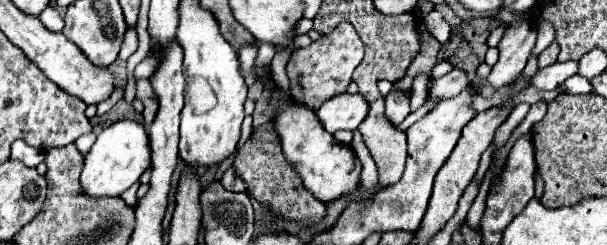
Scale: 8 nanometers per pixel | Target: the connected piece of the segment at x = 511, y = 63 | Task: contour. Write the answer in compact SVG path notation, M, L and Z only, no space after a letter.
M524 22L518 28L508 26L506 34L502 36L498 44L500 58L492 66L492 72L488 76L488 82L494 90L500 90L502 86L512 84L522 74L530 58L530 50L534 48L534 42L538 36L534 28L536 26L532 22Z

